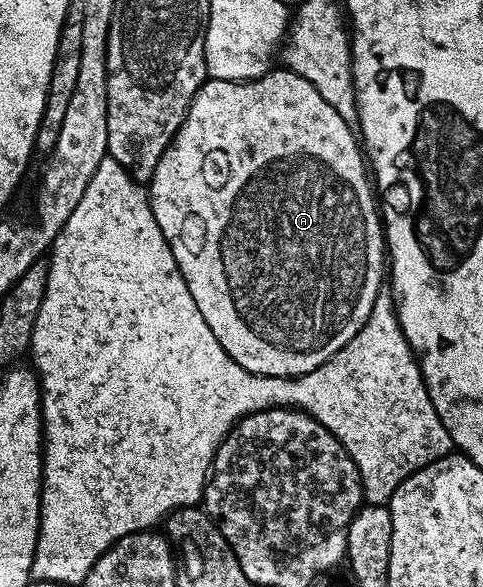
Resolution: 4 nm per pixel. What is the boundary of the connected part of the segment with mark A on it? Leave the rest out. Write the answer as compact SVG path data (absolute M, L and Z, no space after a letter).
M273 68L253 82L230 82L216 78L204 82L196 92L181 128L175 133L175 139L165 148L153 172L149 197L153 216L177 260L181 276L189 288L189 296L193 296L197 303L197 312L205 316L209 332L217 336L227 355L251 374L296 378L298 374L313 372L313 368L325 364L325 360L332 358L342 346L353 340L353 336L357 336L381 292L382 286L379 285L382 282L384 285L385 227L369 181L360 139L353 127L345 124L345 120L341 120L341 116L325 104L321 92L317 92L309 80L297 76L292 70Z

